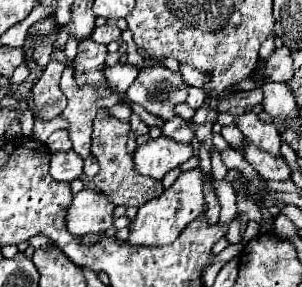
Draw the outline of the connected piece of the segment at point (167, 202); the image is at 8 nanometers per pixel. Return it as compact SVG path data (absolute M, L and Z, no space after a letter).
M199 168L181 172L181 176L173 182L169 190L165 190L159 198L145 202L139 206L137 216L129 224L129 238L127 244L131 246L167 246L171 244L179 232L197 218L197 214L207 210L207 202L203 198L203 180L205 176L201 174Z

